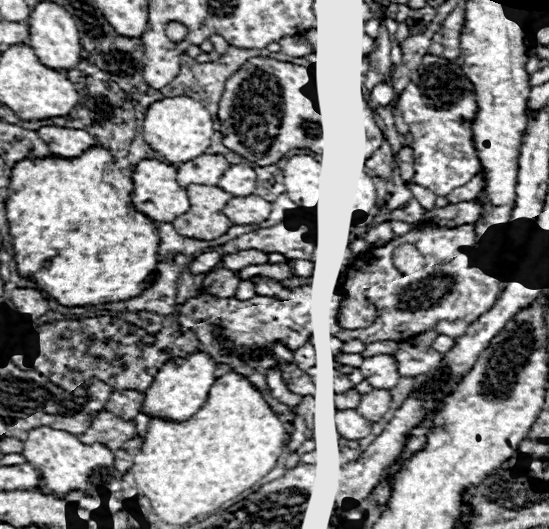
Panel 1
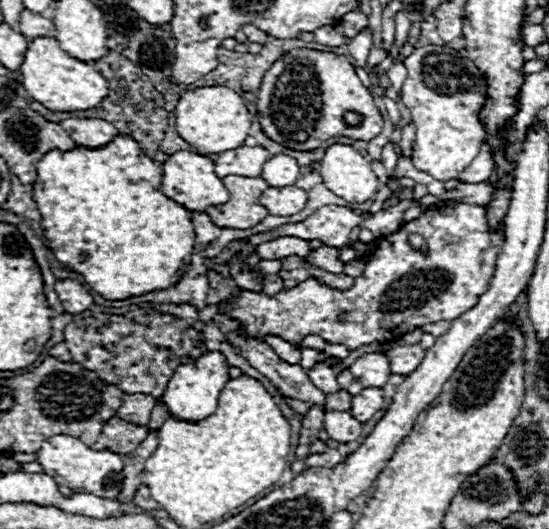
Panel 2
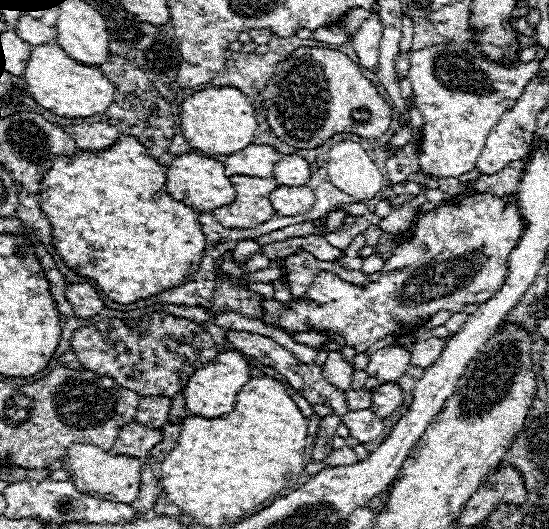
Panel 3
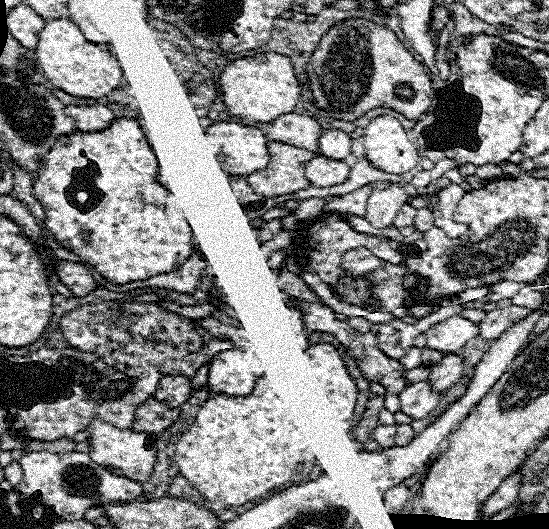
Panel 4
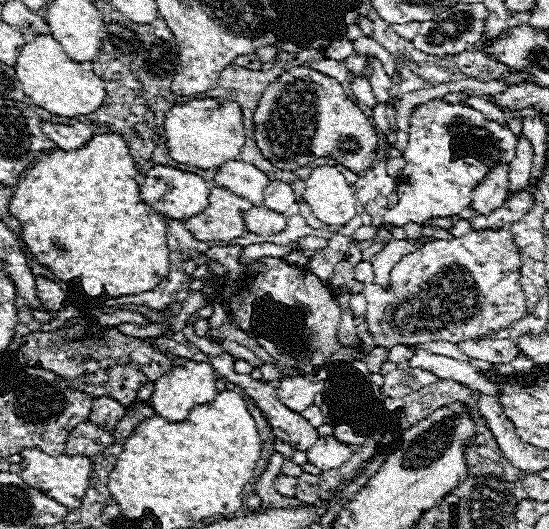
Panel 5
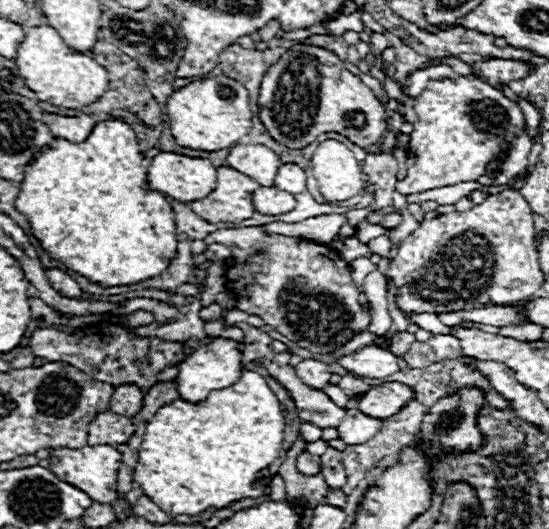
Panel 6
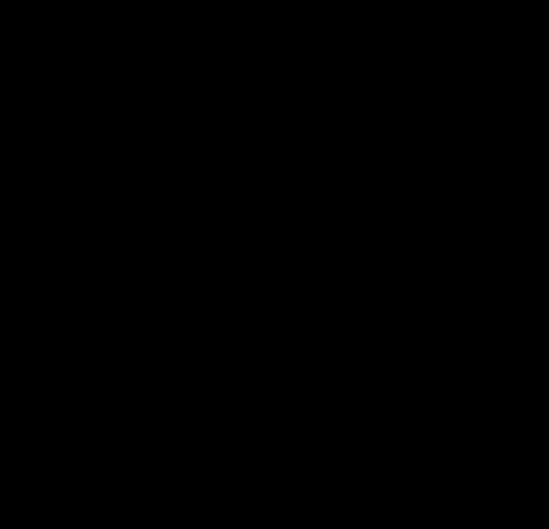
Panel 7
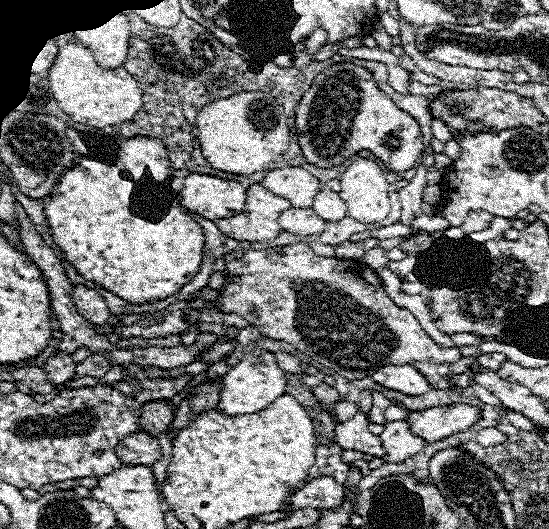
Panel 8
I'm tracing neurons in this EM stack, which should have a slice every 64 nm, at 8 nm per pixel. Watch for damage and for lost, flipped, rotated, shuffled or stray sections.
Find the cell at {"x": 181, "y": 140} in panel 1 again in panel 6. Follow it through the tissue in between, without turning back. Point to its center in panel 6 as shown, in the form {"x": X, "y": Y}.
{"x": 210, "y": 115}

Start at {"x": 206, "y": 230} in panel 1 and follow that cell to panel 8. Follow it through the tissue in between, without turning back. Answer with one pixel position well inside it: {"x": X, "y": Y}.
{"x": 259, "y": 223}

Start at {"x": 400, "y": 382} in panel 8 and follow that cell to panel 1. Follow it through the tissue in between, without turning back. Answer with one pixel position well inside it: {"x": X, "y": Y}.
{"x": 381, "y": 371}

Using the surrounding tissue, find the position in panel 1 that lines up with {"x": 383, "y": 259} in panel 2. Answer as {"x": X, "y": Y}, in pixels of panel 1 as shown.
{"x": 372, "y": 273}

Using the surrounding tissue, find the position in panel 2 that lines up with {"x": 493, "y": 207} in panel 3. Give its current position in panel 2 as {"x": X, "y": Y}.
{"x": 484, "y": 214}

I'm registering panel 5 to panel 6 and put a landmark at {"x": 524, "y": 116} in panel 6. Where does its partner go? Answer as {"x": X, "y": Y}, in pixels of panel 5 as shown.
{"x": 519, "y": 150}

